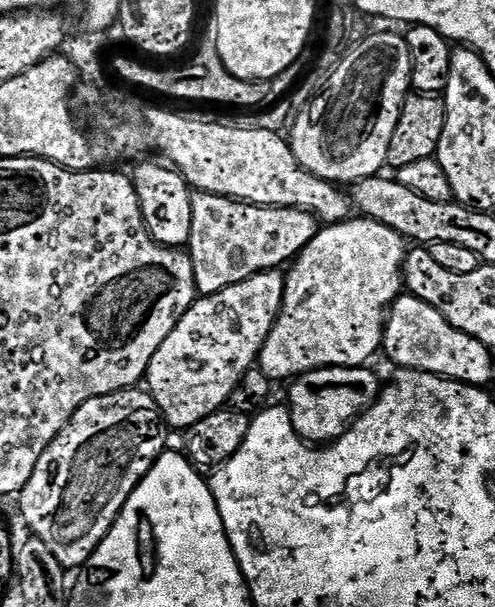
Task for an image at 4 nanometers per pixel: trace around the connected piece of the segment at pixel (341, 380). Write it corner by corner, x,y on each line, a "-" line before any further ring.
371,366
363,367
320,367
316,371
307,371
305,375
298,375
291,380
288,391
287,406
292,413
294,429
309,445
327,445
334,442
342,433
348,430
351,423
360,418
360,412
372,406
372,402
380,395
382,382
371,371

